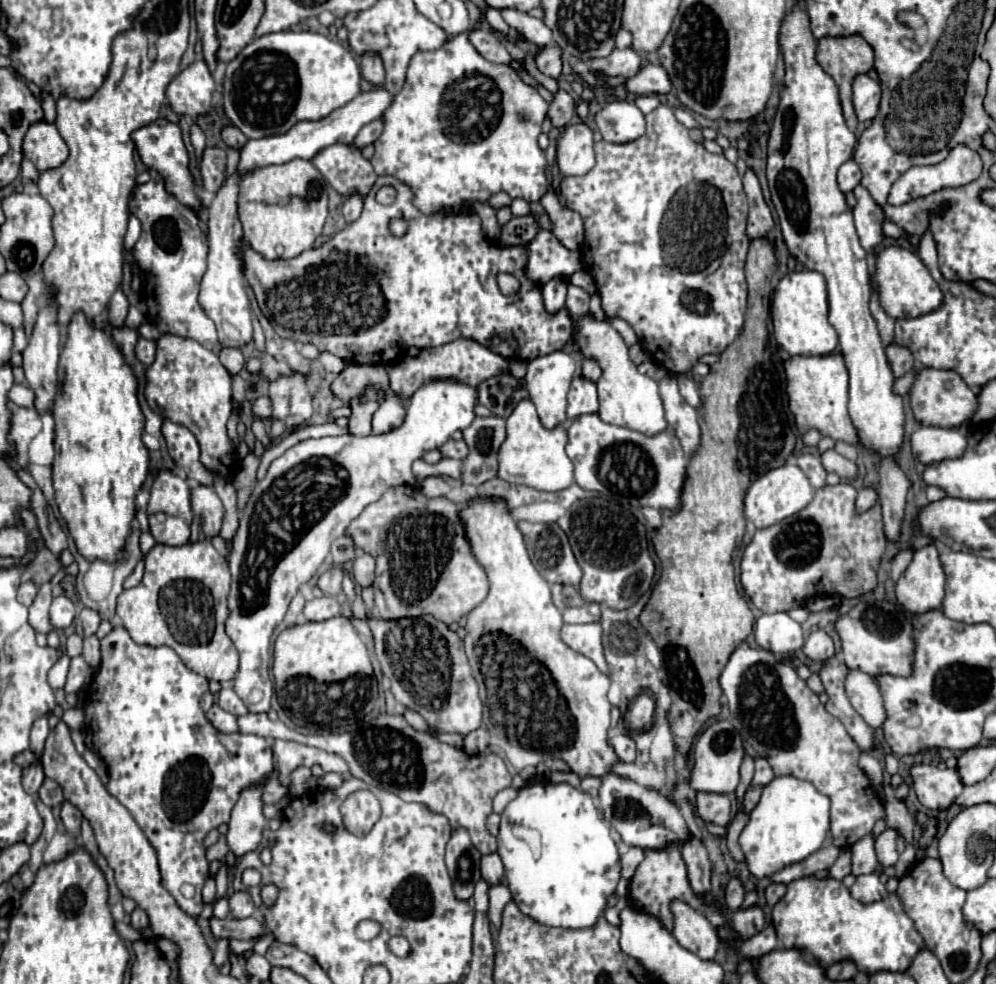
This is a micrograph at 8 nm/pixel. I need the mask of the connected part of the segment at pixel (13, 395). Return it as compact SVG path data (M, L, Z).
M13 385L7 393L7 399L19 407L33 407L33 391L23 385Z

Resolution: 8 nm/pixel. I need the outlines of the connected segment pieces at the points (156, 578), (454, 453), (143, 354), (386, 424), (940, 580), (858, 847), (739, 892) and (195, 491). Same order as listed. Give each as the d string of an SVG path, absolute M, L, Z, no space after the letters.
M209 539L189 543L183 547L171 547L171 545L161 545L157 543L147 555L145 555L145 575L143 581L133 587L125 589L119 595L117 601L117 615L121 617L125 629L133 637L133 641L151 645L151 647L161 647L167 645L171 647L181 661L195 673L213 679L213 681L231 681L239 669L239 653L233 645L233 641L225 633L225 621L229 615L227 607L227 593L229 593L229 583L231 583L231 573L227 567L227 559L221 557Z
M449 439L449 441L441 447L441 453L443 453L445 457L451 457L451 459L463 459L463 457L467 457L467 445L465 445L463 439L461 439L461 441Z
M141 337L137 341L137 345L135 345L135 355L137 355L137 359L145 367L149 367L153 363L153 359L155 359L155 341L149 341L149 339L143 339Z
M387 391L385 401L373 413L373 433L389 433L403 423L405 417L405 403L393 391Z
M925 545L915 551L913 561L899 577L895 593L897 601L911 613L925 613L939 609L943 601L945 571L939 561L937 547Z
M869 833L867 837L861 837L853 847L853 875L865 875L875 871L875 835Z
M733 877L729 883L727 883L727 889L725 889L725 903L727 903L727 909L733 913L741 907L743 903L743 897L745 897L745 889L743 889L743 883Z
M197 485L191 489L191 507L193 513L201 519L201 529L207 537L213 537L221 529L223 519L223 505L213 487Z

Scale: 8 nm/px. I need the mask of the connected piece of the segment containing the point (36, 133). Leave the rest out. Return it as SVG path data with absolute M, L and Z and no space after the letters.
M39 121L25 133L23 155L35 165L37 171L47 171L63 165L67 159L67 145L55 125Z

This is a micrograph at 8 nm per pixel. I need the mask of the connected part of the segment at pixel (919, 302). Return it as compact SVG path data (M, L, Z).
M887 247L875 255L875 279L879 289L879 299L883 309L893 319L919 317L923 313L931 313L939 309L943 303L943 291L937 281L931 277L927 265L919 259L917 253L903 247Z

